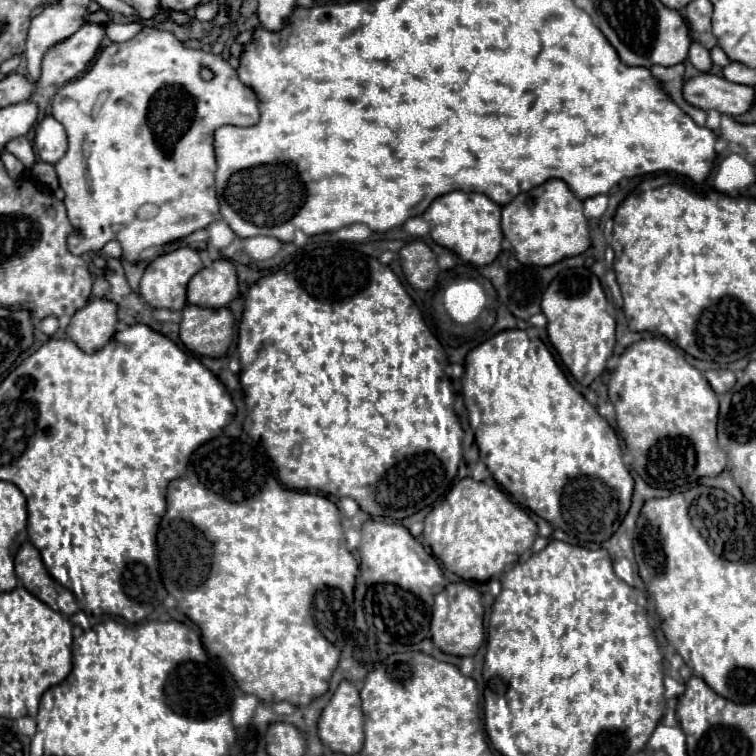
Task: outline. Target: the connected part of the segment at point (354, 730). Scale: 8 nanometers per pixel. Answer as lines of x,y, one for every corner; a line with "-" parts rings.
341,681
331,701
321,711
317,733
323,745
335,753
357,755
363,747
363,711
359,689

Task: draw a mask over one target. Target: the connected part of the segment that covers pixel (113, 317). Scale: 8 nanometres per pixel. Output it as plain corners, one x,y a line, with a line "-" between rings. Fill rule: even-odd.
91,299
71,317
67,337
85,353
99,351
115,335
115,325
119,321
117,309
117,303
109,299

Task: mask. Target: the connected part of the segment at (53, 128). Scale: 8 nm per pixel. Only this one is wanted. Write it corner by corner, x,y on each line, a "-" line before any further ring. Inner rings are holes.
51,115
43,117
35,125
35,139
33,139
35,153
41,161
55,165
67,151
67,137
63,125
57,123

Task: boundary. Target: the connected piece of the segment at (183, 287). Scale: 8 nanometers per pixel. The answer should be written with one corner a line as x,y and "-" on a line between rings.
181,247
173,253
161,255
155,259
141,279
141,297
145,303
153,309
169,309
169,311
181,311
187,305
187,283
189,279
203,269
203,263
199,259
199,253
189,247

